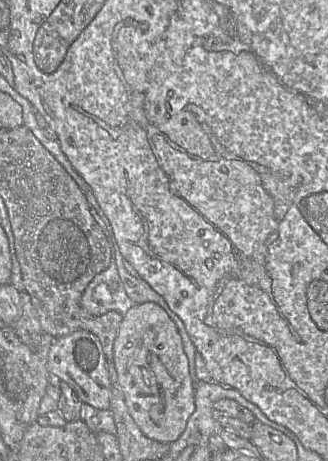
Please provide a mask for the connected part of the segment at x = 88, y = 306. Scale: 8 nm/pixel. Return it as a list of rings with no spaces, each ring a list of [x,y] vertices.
[[[113,247],[109,267],[90,282],[81,297],[80,304],[92,316],[101,316],[110,311],[117,311],[124,316],[129,309],[137,305],[124,290]]]

